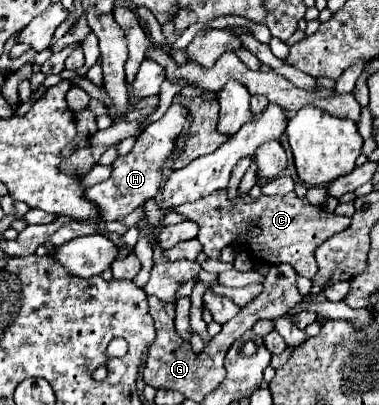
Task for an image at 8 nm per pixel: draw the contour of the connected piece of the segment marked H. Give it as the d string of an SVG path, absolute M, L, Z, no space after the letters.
M172 102L168 112L160 120L146 126L144 132L136 138L134 150L124 158L116 158L116 162L112 164L114 168L112 176L92 186L90 190L86 190L88 202L94 202L98 210L102 210L102 222L122 220L124 216L134 212L138 206L142 206L148 198L154 198L158 194L162 186L162 168L166 160L176 152L176 140L184 130L186 116L188 116L188 110L182 104Z

